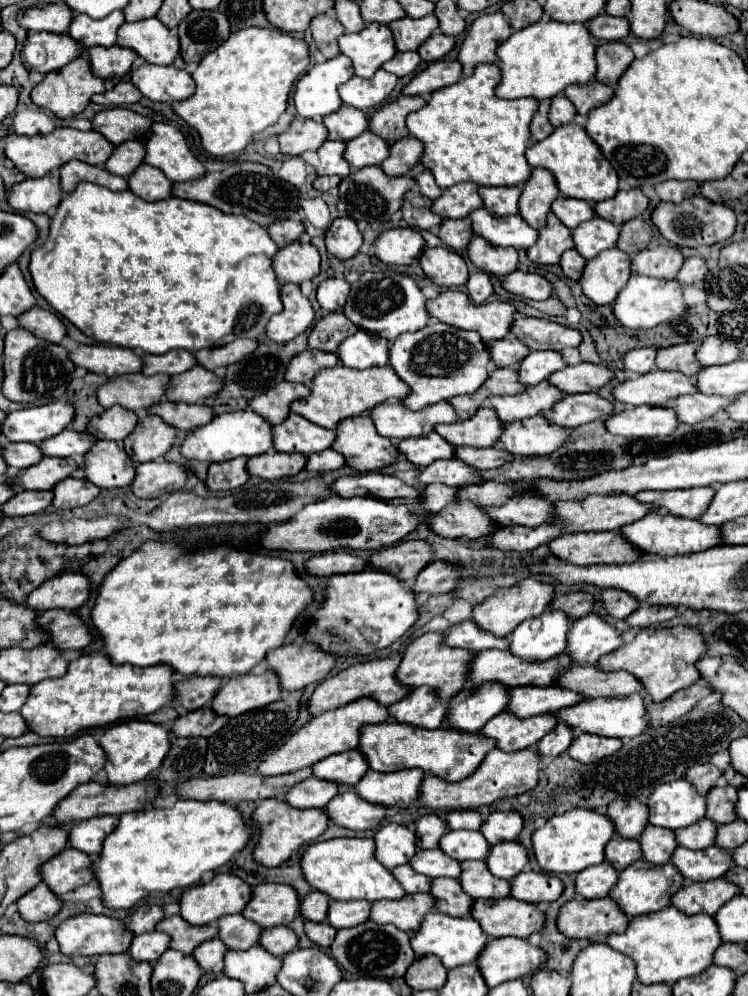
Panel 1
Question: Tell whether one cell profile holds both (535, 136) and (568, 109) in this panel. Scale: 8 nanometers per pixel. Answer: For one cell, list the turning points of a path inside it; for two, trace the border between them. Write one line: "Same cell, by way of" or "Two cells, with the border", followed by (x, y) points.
Two cells, with the border (551, 99), (551, 104), (549, 105), (548, 120), (552, 123), (552, 126), (555, 129)

